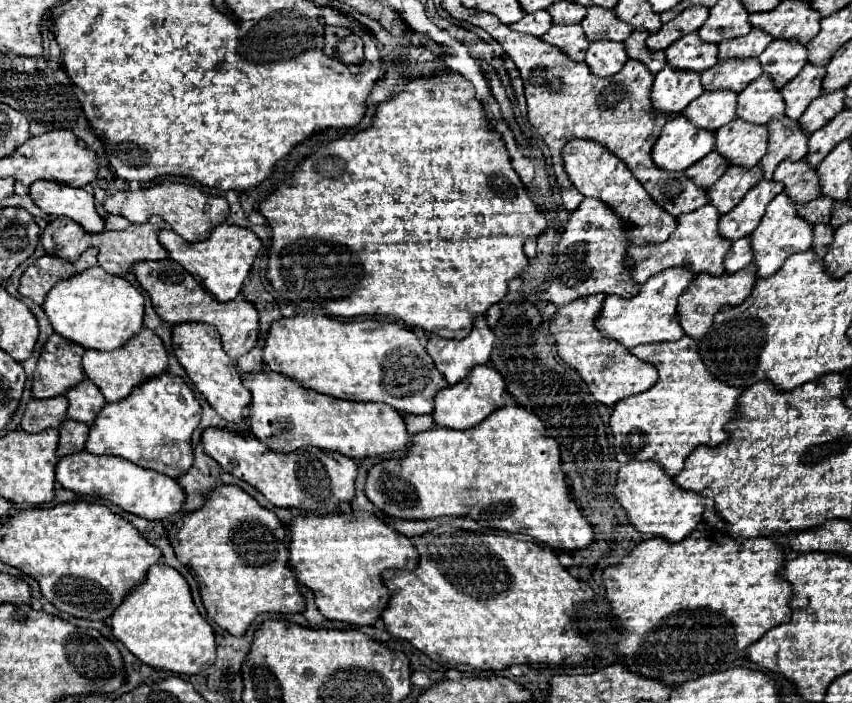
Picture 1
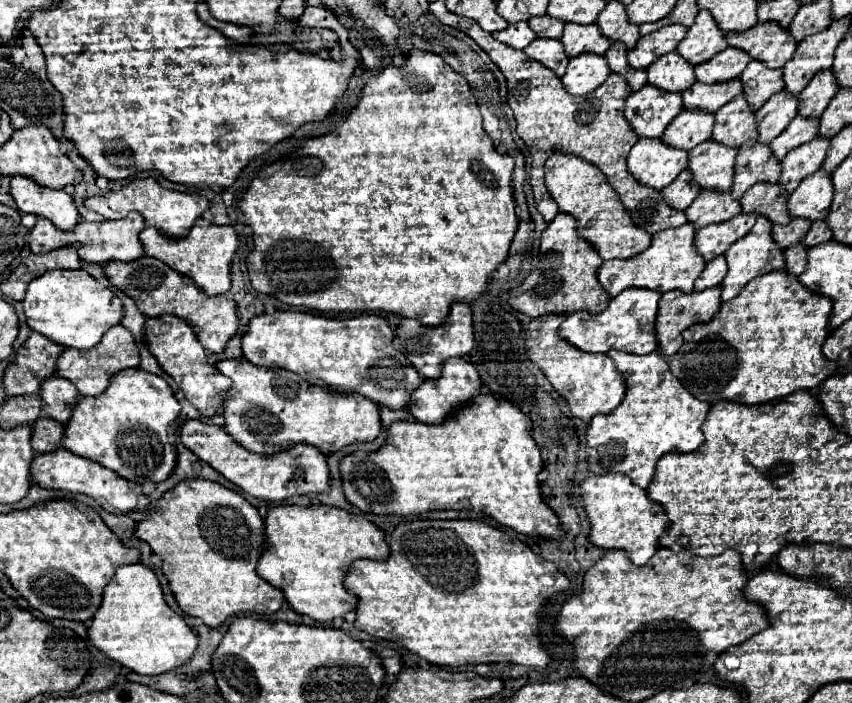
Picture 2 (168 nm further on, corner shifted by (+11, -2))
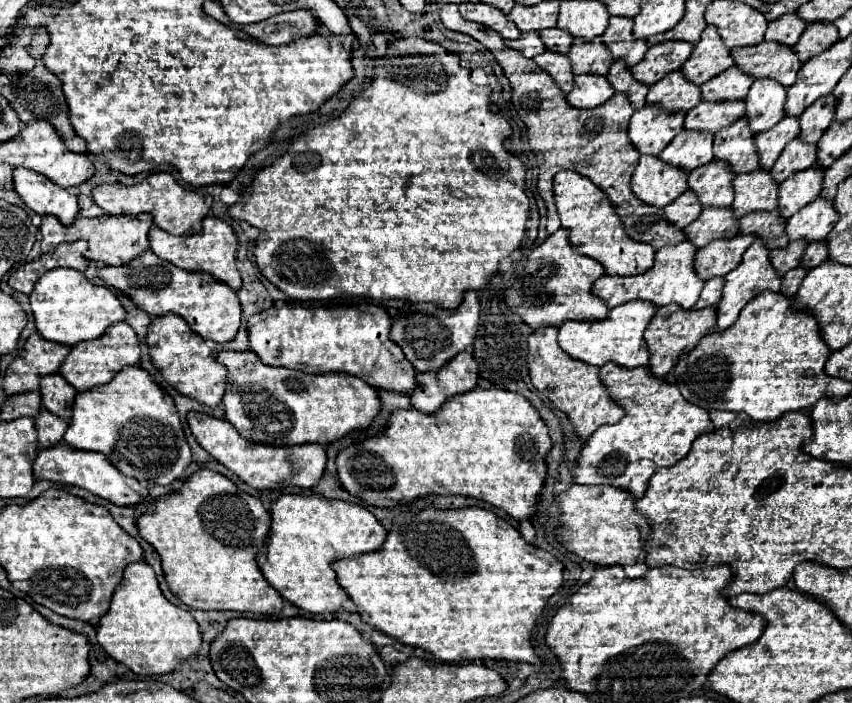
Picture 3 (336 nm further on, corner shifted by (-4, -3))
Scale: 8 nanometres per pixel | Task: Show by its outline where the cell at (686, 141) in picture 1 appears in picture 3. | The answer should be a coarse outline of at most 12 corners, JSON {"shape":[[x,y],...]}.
{"shape":[[641,155],[633,193],[665,207],[687,189],[689,173]]}

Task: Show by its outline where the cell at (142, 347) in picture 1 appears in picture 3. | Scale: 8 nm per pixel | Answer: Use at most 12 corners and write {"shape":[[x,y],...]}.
{"shape":[[127,323],[73,345],[59,373],[77,391],[109,383],[139,365],[137,333]]}

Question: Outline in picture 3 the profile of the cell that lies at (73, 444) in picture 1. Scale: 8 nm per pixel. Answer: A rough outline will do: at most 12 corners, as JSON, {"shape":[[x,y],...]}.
{"shape":[[45,409],[33,421],[41,447],[63,441],[67,421]]}

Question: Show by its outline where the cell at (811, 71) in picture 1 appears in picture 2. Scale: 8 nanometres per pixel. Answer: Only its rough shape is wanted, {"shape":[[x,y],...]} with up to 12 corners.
{"shape":[[774,94],[758,112],[758,140],[770,144],[798,114],[798,98]]}

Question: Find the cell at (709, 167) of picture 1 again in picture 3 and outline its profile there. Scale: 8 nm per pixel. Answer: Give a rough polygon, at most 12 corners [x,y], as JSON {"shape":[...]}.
{"shape":[[687,189],[675,203],[663,207],[665,217],[677,227],[697,219],[703,205]]}

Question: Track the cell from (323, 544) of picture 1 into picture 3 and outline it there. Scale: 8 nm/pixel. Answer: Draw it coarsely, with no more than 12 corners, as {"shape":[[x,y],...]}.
{"shape":[[281,495],[263,577],[307,613],[349,595],[333,563],[373,553],[385,527],[363,505]]}

